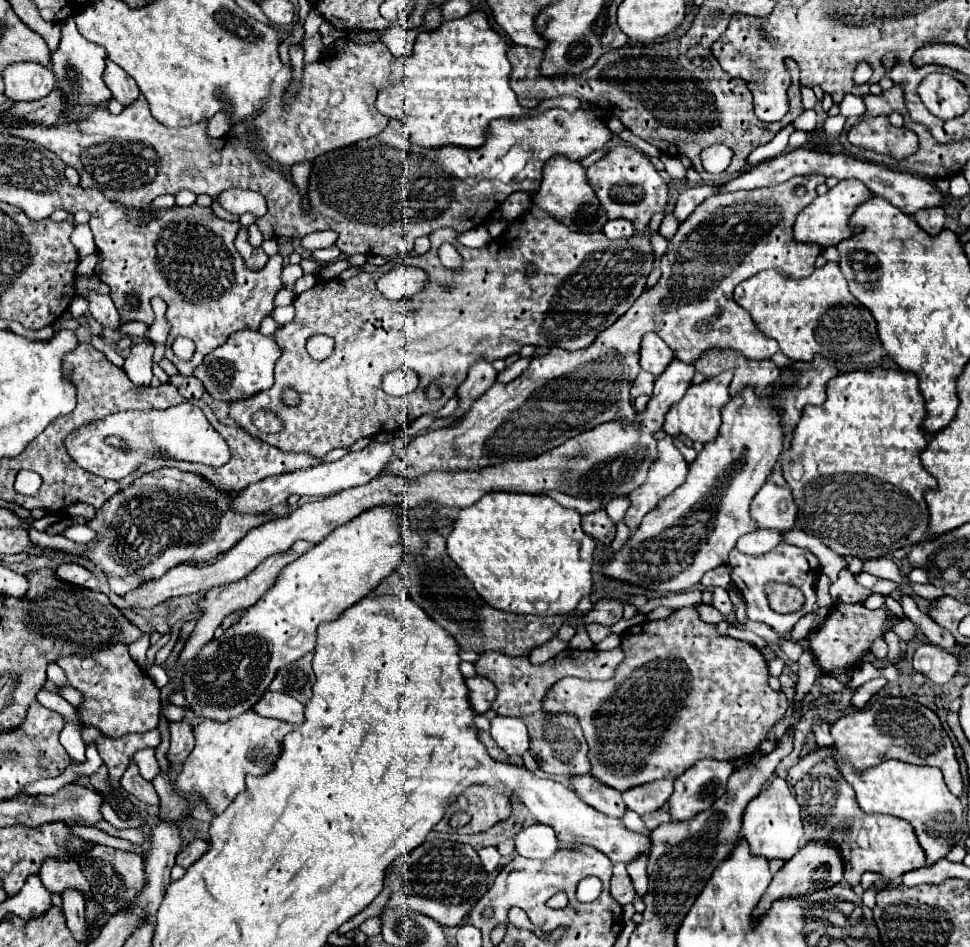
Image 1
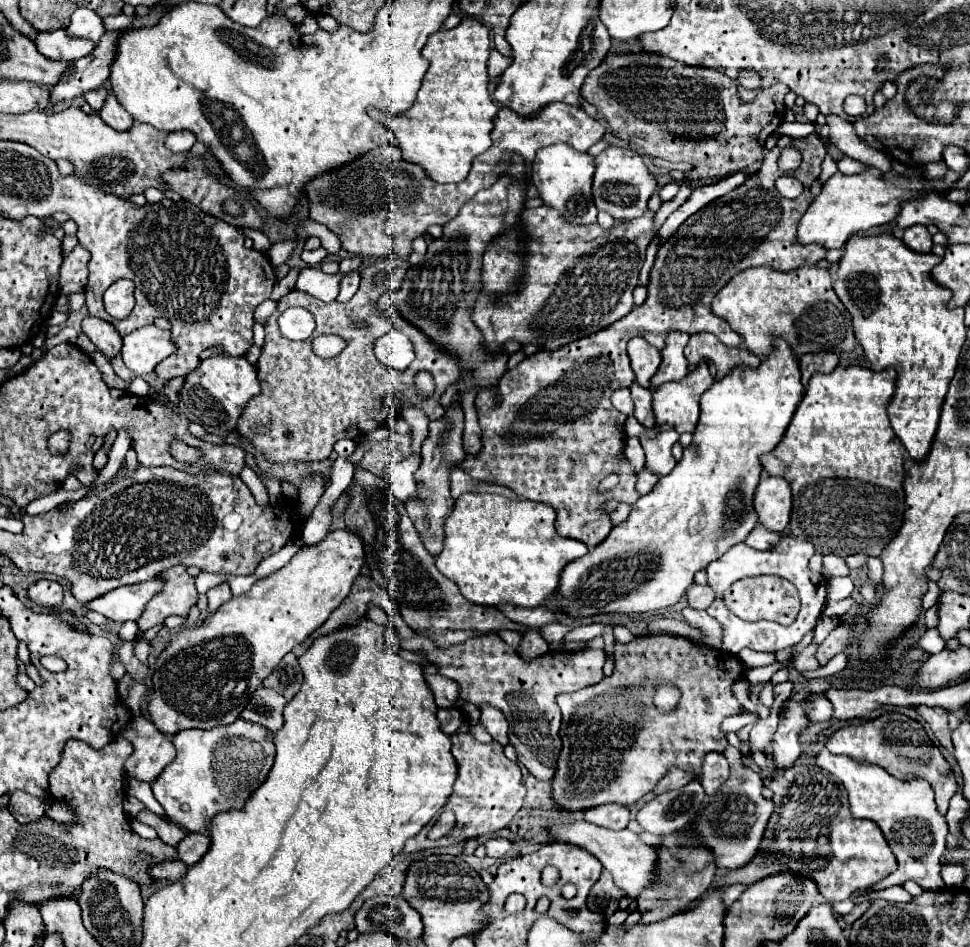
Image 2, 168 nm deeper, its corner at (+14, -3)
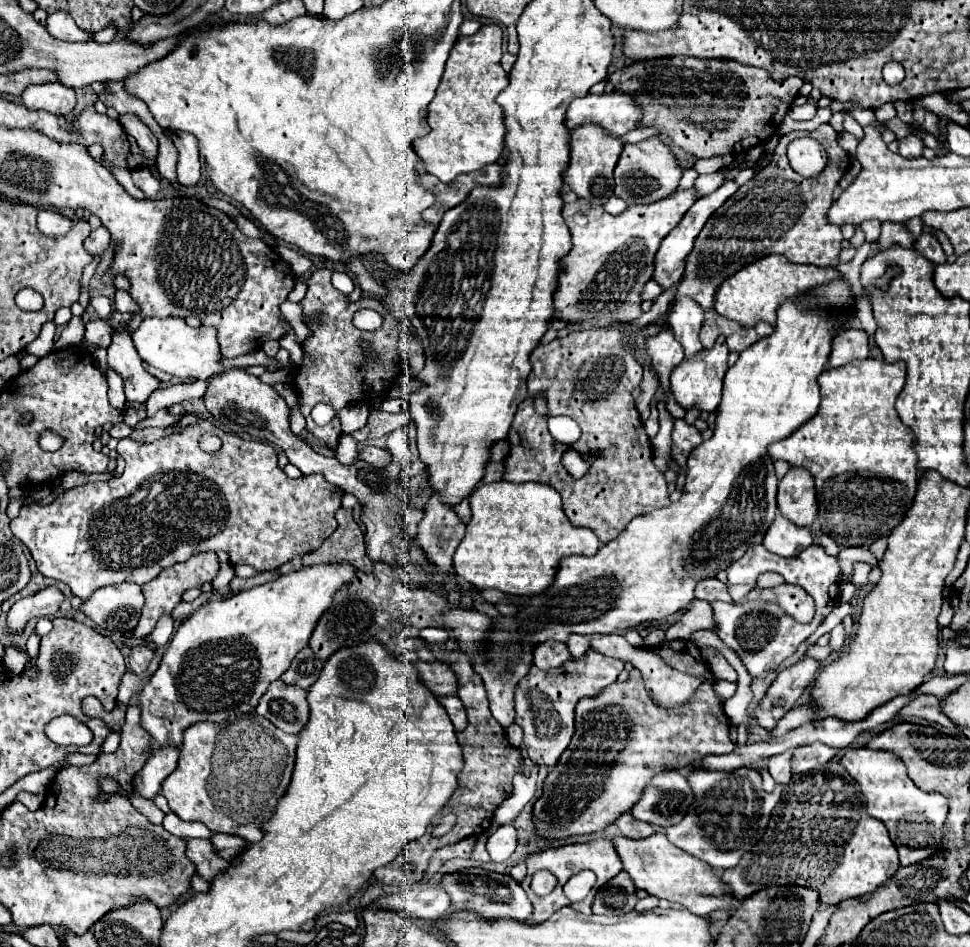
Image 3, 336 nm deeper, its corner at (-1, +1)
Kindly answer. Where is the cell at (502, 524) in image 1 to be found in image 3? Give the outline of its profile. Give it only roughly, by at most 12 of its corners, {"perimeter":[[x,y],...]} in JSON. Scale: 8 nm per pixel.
{"perimeter":[[495,482],[471,498],[453,570],[475,588],[543,592],[593,556],[559,492]]}

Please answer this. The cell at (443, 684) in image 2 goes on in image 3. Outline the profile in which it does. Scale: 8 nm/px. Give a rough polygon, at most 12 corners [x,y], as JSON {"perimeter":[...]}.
{"perimeter":[[443,662],[415,664],[435,694],[455,694],[455,674]]}

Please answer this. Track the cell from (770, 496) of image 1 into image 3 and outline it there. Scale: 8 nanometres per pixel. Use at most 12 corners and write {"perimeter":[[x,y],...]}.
{"perimeter":[[807,468],[779,480],[779,512],[797,526],[817,516],[817,492]]}

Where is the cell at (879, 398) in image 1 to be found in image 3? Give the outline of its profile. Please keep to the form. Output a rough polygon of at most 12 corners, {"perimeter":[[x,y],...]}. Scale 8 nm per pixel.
{"perimeter":[[905,362],[819,376],[773,460],[813,474],[821,530],[887,538],[913,504]]}

